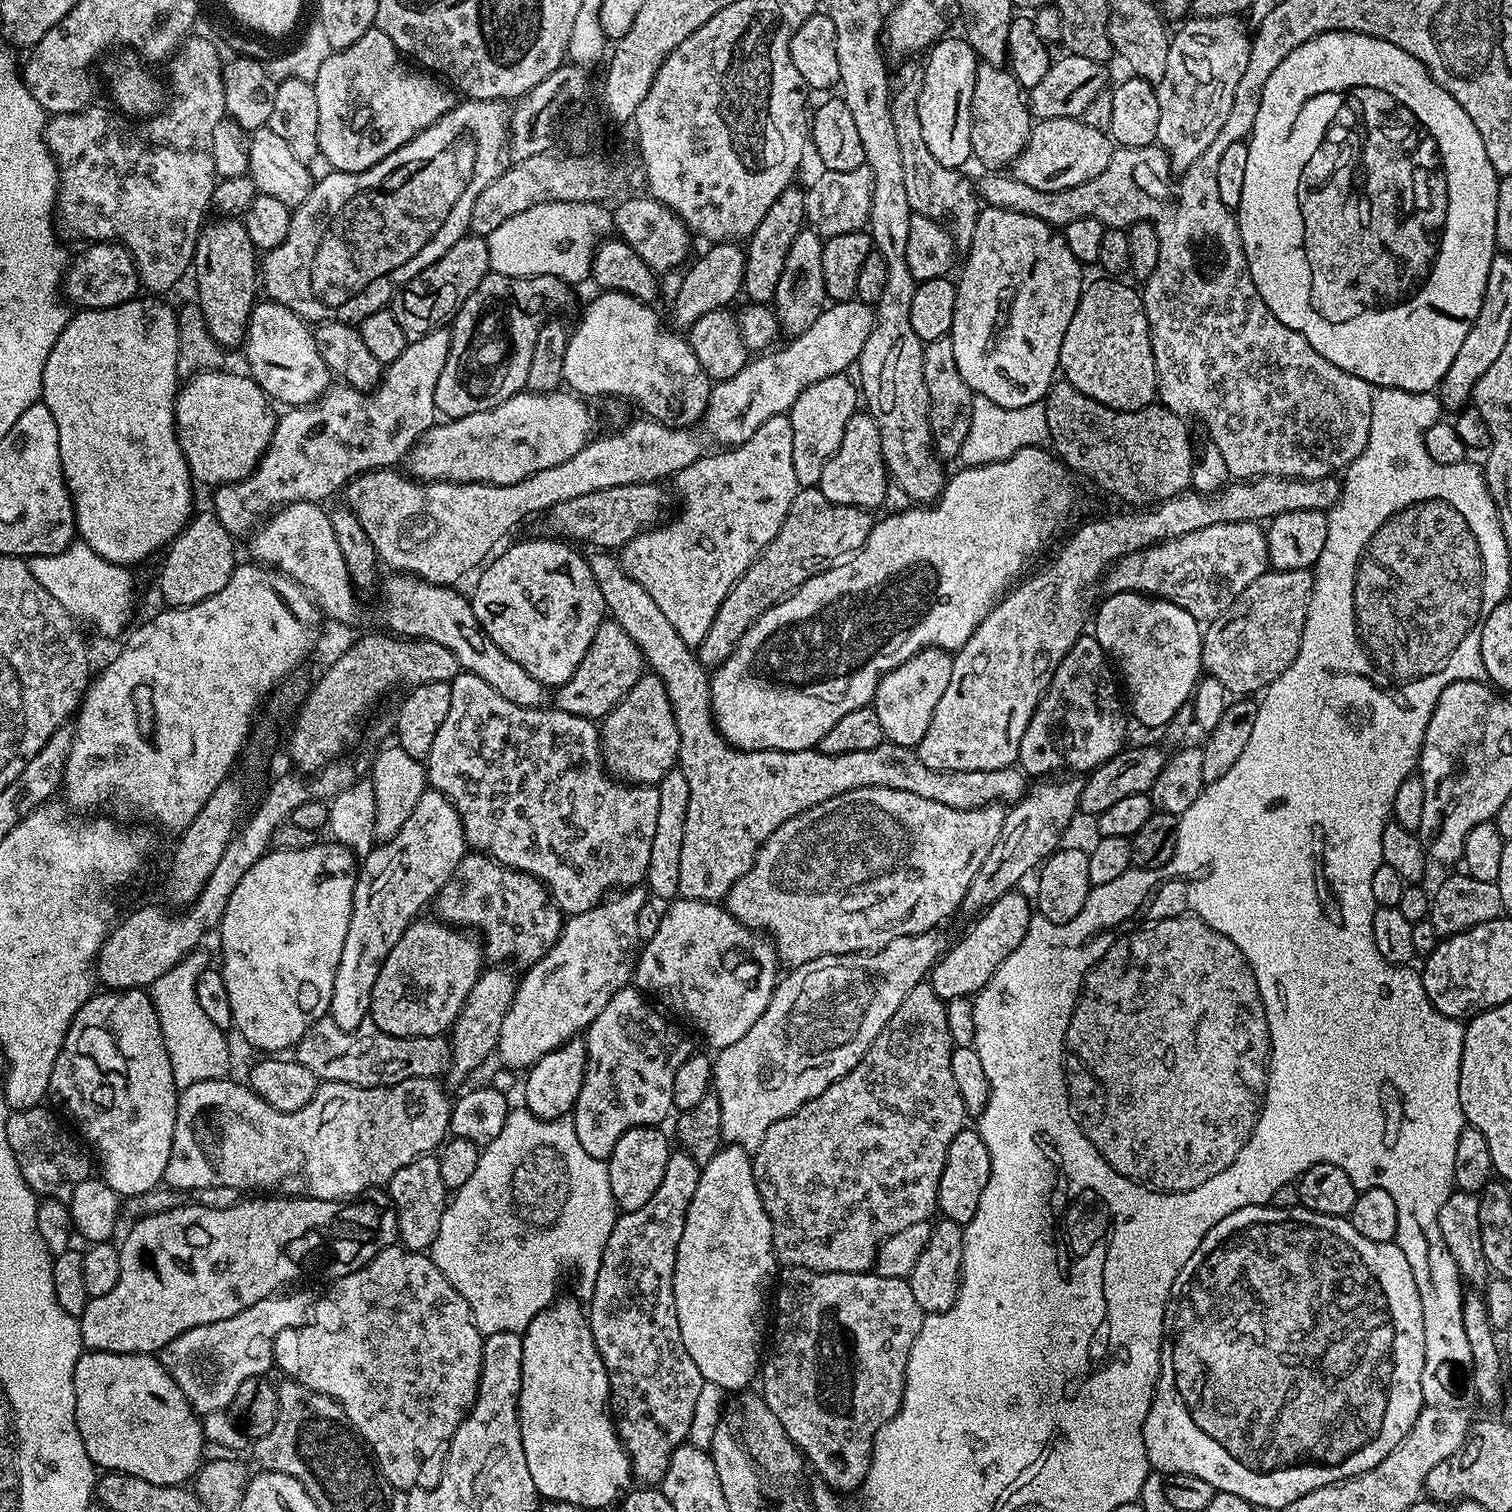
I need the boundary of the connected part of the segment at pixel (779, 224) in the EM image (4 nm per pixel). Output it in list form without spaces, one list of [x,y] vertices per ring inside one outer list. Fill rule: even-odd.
[[[789,186],[782,190],[766,216],[758,223],[757,229],[747,237],[744,253],[744,286],[743,295],[751,303],[771,305],[776,299],[778,278],[782,278],[782,266],[786,266],[786,254],[790,254],[790,246],[794,238],[806,227],[804,215],[803,187]]]

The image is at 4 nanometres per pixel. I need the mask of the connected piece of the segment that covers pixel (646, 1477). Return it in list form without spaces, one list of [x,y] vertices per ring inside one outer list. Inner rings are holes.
[[[683,1150],[673,1151],[666,1162],[666,1174],[662,1178],[662,1182],[658,1182],[658,1190],[654,1190],[650,1202],[646,1202],[646,1206],[638,1206],[638,1210],[633,1212],[620,1212],[617,1215],[614,1226],[610,1230],[610,1238],[606,1238],[606,1246],[602,1250],[602,1262],[598,1270],[598,1278],[594,1282],[594,1290],[586,1304],[588,1325],[594,1334],[598,1354],[606,1366],[610,1412],[614,1417],[616,1432],[620,1435],[620,1441],[624,1443],[624,1449],[628,1452],[628,1461],[632,1463],[633,1477],[644,1486],[659,1485],[661,1478],[664,1477],[670,1466],[670,1458],[674,1454],[674,1450],[678,1450],[678,1446],[688,1440],[688,1431],[694,1418],[694,1408],[698,1406],[700,1397],[706,1392],[706,1383],[702,1374],[699,1373],[698,1366],[694,1366],[694,1358],[690,1358],[690,1354],[686,1354],[686,1346],[682,1346],[682,1334],[674,1306],[674,1262],[678,1254],[678,1238],[682,1238],[682,1226],[686,1226],[686,1214],[690,1210],[694,1190],[698,1190],[700,1170],[701,1165],[696,1164],[694,1158],[690,1158],[690,1154],[686,1154]]]

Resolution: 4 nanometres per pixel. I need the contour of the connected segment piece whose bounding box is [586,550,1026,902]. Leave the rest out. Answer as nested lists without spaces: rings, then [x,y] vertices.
[[[592,550],[586,559],[602,590],[602,598],[610,613],[633,642],[639,646],[644,663],[655,675],[662,678],[672,703],[672,713],[678,726],[680,759],[678,767],[690,782],[690,806],[686,806],[686,831],[682,833],[682,863],[678,874],[678,890],[685,900],[711,900],[720,902],[728,891],[745,876],[756,860],[758,850],[790,818],[802,814],[808,808],[818,806],[846,790],[882,786],[890,790],[906,790],[906,794],[918,794],[918,798],[930,798],[930,802],[942,802],[942,806],[954,806],[954,810],[981,808],[987,804],[1003,802],[1011,806],[1026,794],[1026,776],[1019,767],[999,768],[998,770],[934,770],[917,758],[915,751],[891,742],[874,746],[874,750],[858,750],[854,754],[826,754],[816,748],[779,752],[778,750],[754,750],[743,752],[724,739],[716,729],[716,719],[712,717],[712,686],[705,665],[701,664],[697,653],[684,641],[676,625],[658,610],[658,602],[642,590],[642,586],[620,565],[619,555],[608,550]]]

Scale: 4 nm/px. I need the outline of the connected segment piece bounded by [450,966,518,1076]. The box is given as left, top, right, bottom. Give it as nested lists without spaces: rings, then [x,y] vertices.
[[[490,966],[481,971],[474,982],[463,1010],[450,1029],[450,1047],[454,1053],[450,1072],[454,1075],[466,1075],[471,1068],[478,1067],[488,1055],[496,1052],[498,1034],[502,1034],[502,1018],[506,1018],[506,1010],[510,1010],[518,987],[517,973],[511,970],[508,966]]]

